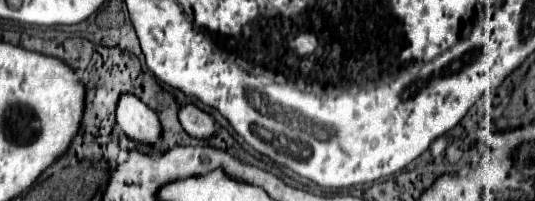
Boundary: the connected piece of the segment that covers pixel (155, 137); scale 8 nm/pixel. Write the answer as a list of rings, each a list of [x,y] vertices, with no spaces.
[[[132,94],[120,98],[116,120],[122,134],[138,144],[156,146],[162,138],[162,126],[158,114],[150,110],[142,100],[134,98]]]

